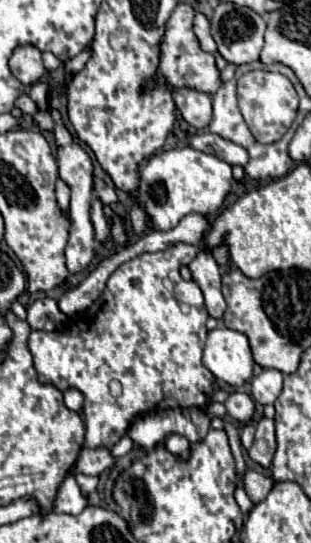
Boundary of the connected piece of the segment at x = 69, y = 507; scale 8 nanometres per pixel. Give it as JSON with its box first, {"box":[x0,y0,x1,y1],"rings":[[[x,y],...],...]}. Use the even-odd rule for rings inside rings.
{"box":[53,475,87,515],"rings":[[[67,475],[63,483],[59,485],[59,491],[53,501],[53,513],[67,513],[67,515],[79,515],[87,505],[87,499],[81,495],[79,485],[75,483],[73,475]]]}

